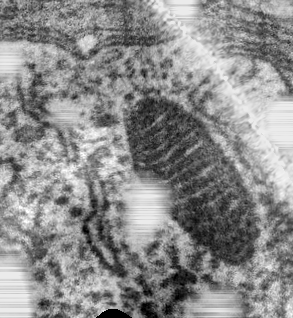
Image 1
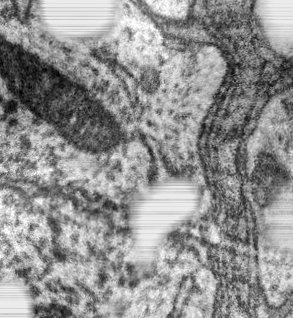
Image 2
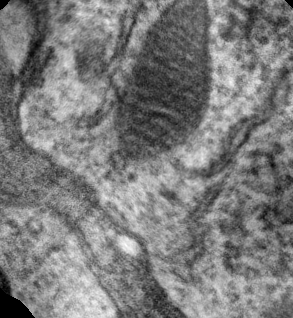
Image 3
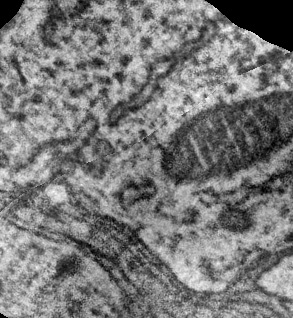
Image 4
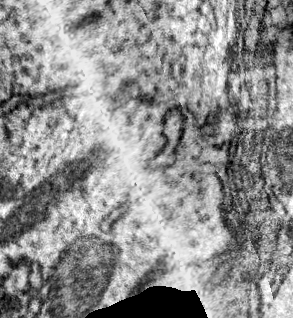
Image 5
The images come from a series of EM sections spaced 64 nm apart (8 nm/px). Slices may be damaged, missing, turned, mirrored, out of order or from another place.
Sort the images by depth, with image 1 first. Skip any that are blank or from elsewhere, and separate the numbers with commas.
1, 3, 4, 2, 5

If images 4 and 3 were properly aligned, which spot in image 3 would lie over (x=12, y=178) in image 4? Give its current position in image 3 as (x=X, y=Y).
(x=169, y=271)

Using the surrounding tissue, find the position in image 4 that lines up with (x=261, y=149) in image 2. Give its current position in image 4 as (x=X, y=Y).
(x=102, y=274)

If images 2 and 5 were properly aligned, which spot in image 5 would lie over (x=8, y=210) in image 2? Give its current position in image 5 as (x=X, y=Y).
(x=22, y=65)

